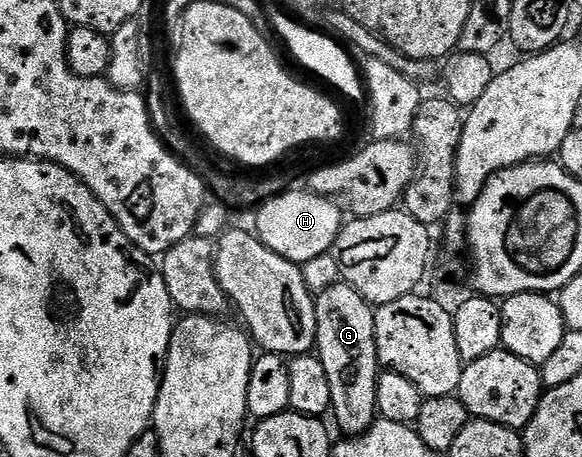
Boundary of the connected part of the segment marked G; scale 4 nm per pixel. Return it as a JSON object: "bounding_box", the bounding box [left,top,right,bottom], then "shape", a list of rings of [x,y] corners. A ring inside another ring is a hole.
{"bounding_box":[315,281,378,437],"shape":[[[338,281],[327,289],[316,292],[317,346],[315,354],[323,361],[327,381],[331,381],[331,419],[337,422],[342,436],[356,437],[369,430],[378,418],[377,413],[377,342],[375,341],[375,311],[350,283]]]}

